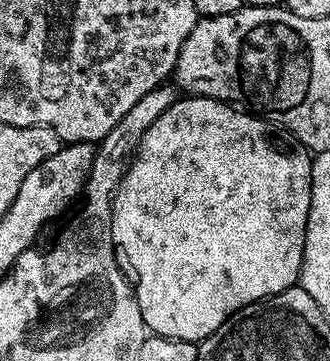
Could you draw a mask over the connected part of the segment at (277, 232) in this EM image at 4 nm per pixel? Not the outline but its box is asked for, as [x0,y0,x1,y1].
[110,97,311,344]

